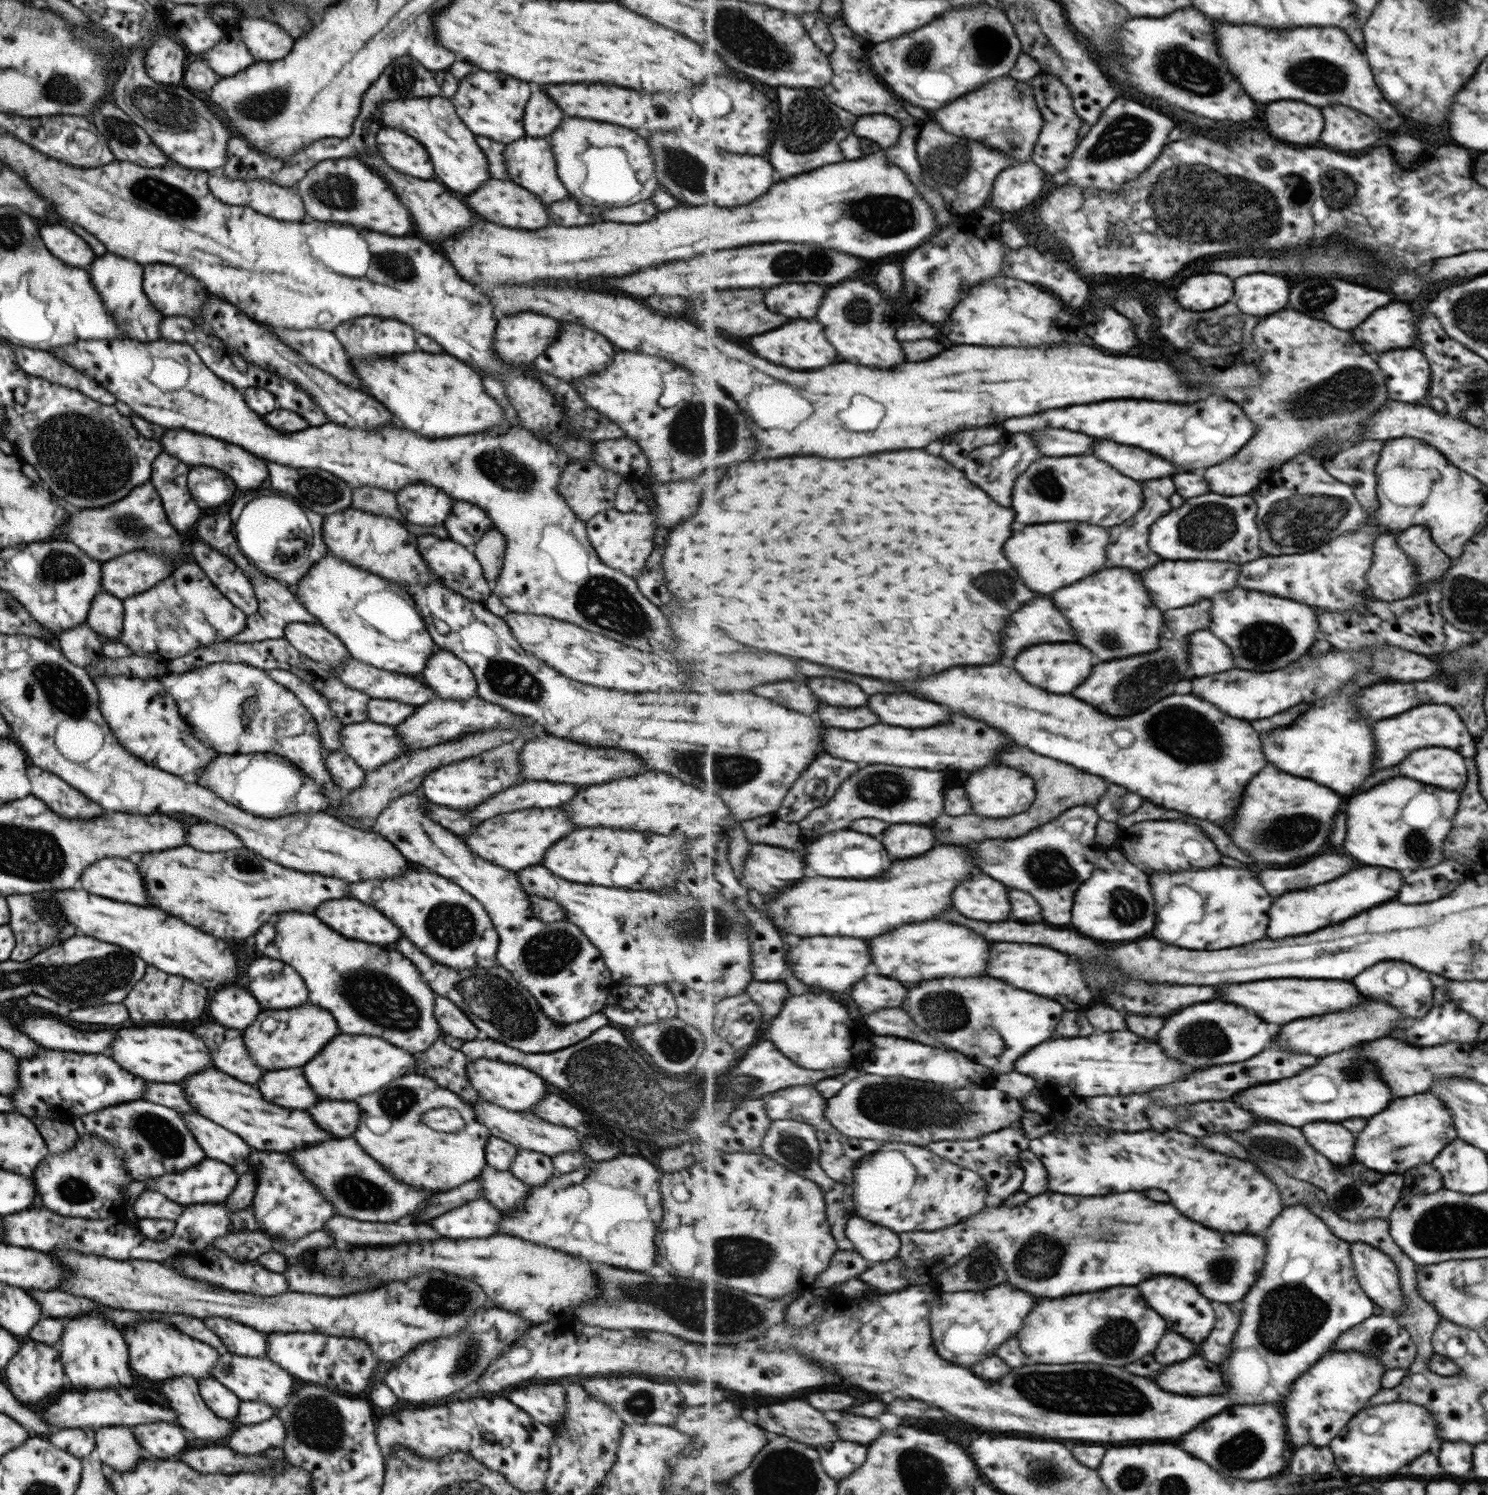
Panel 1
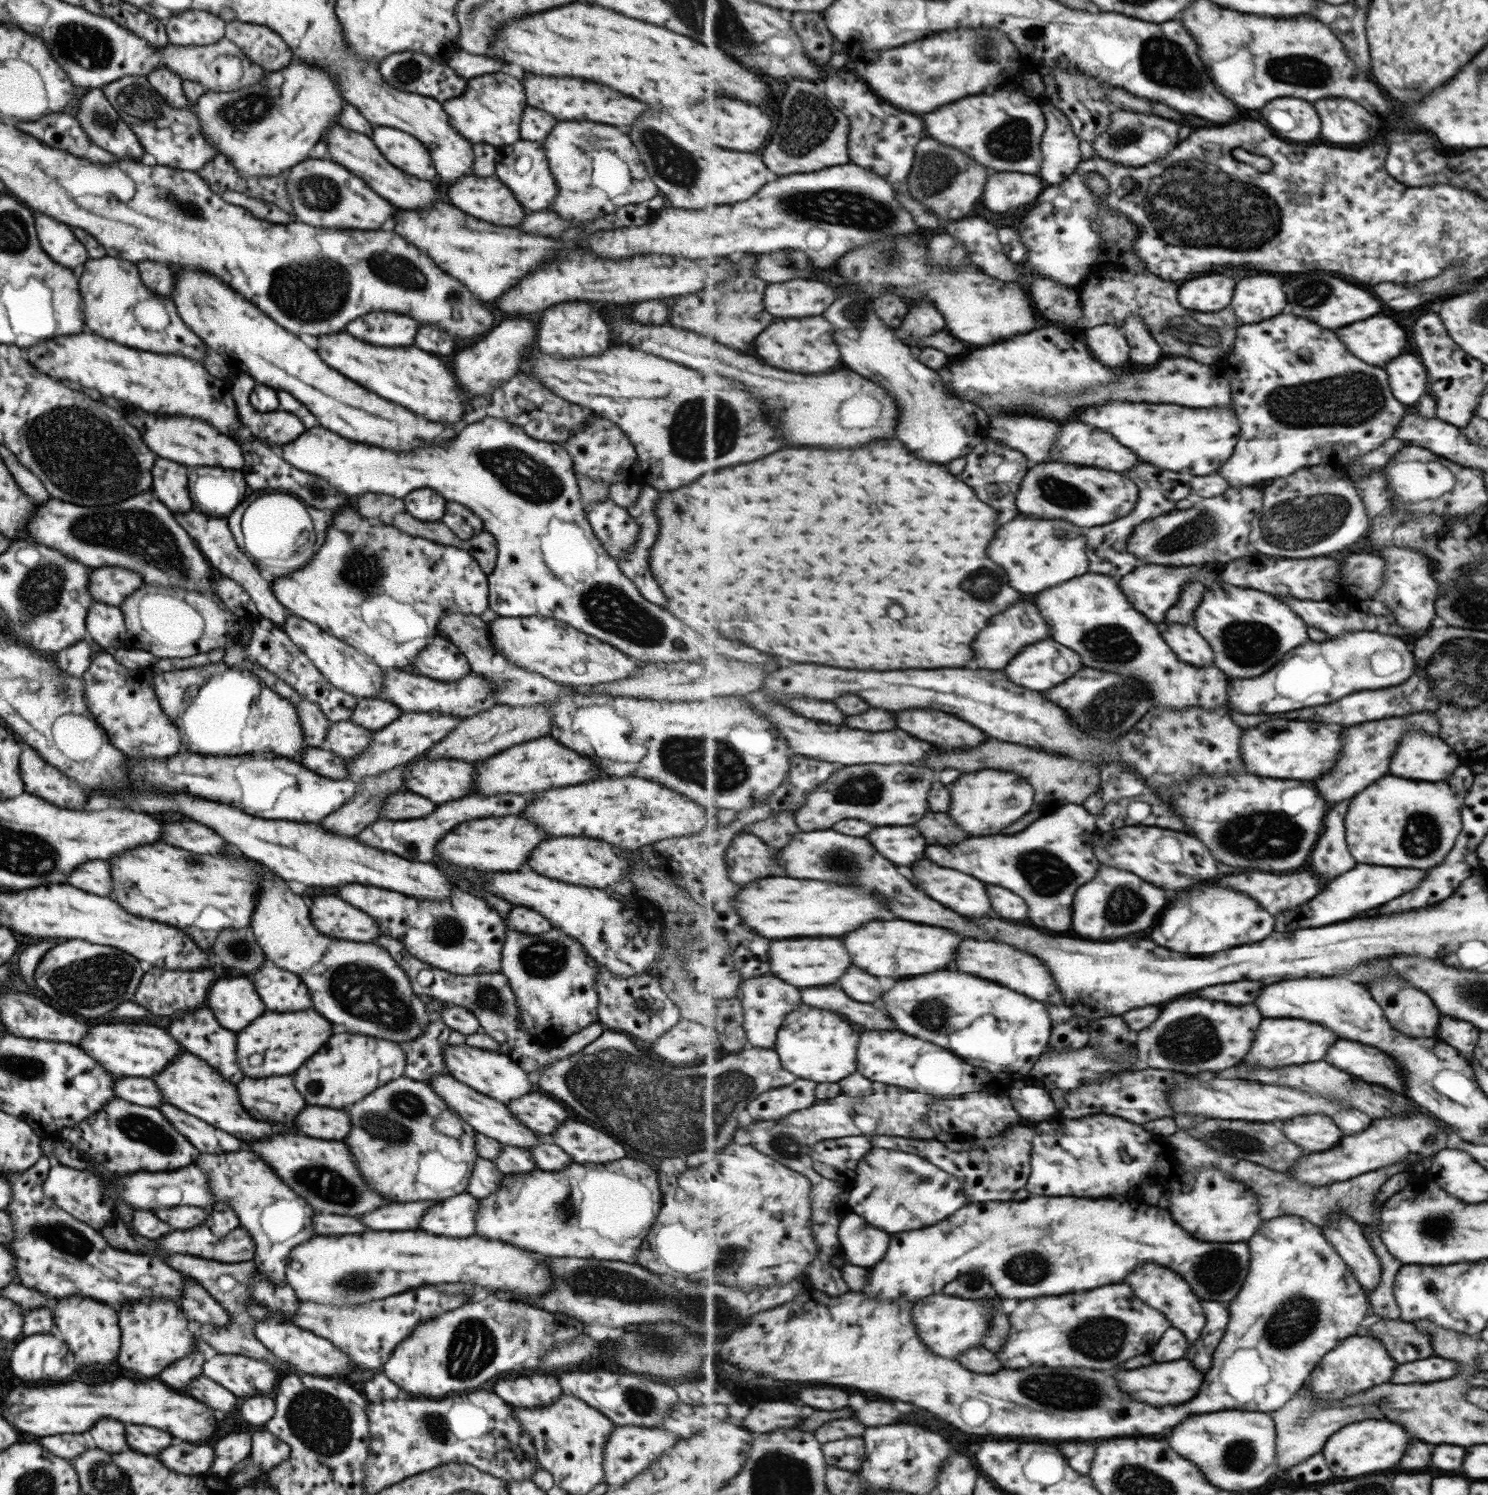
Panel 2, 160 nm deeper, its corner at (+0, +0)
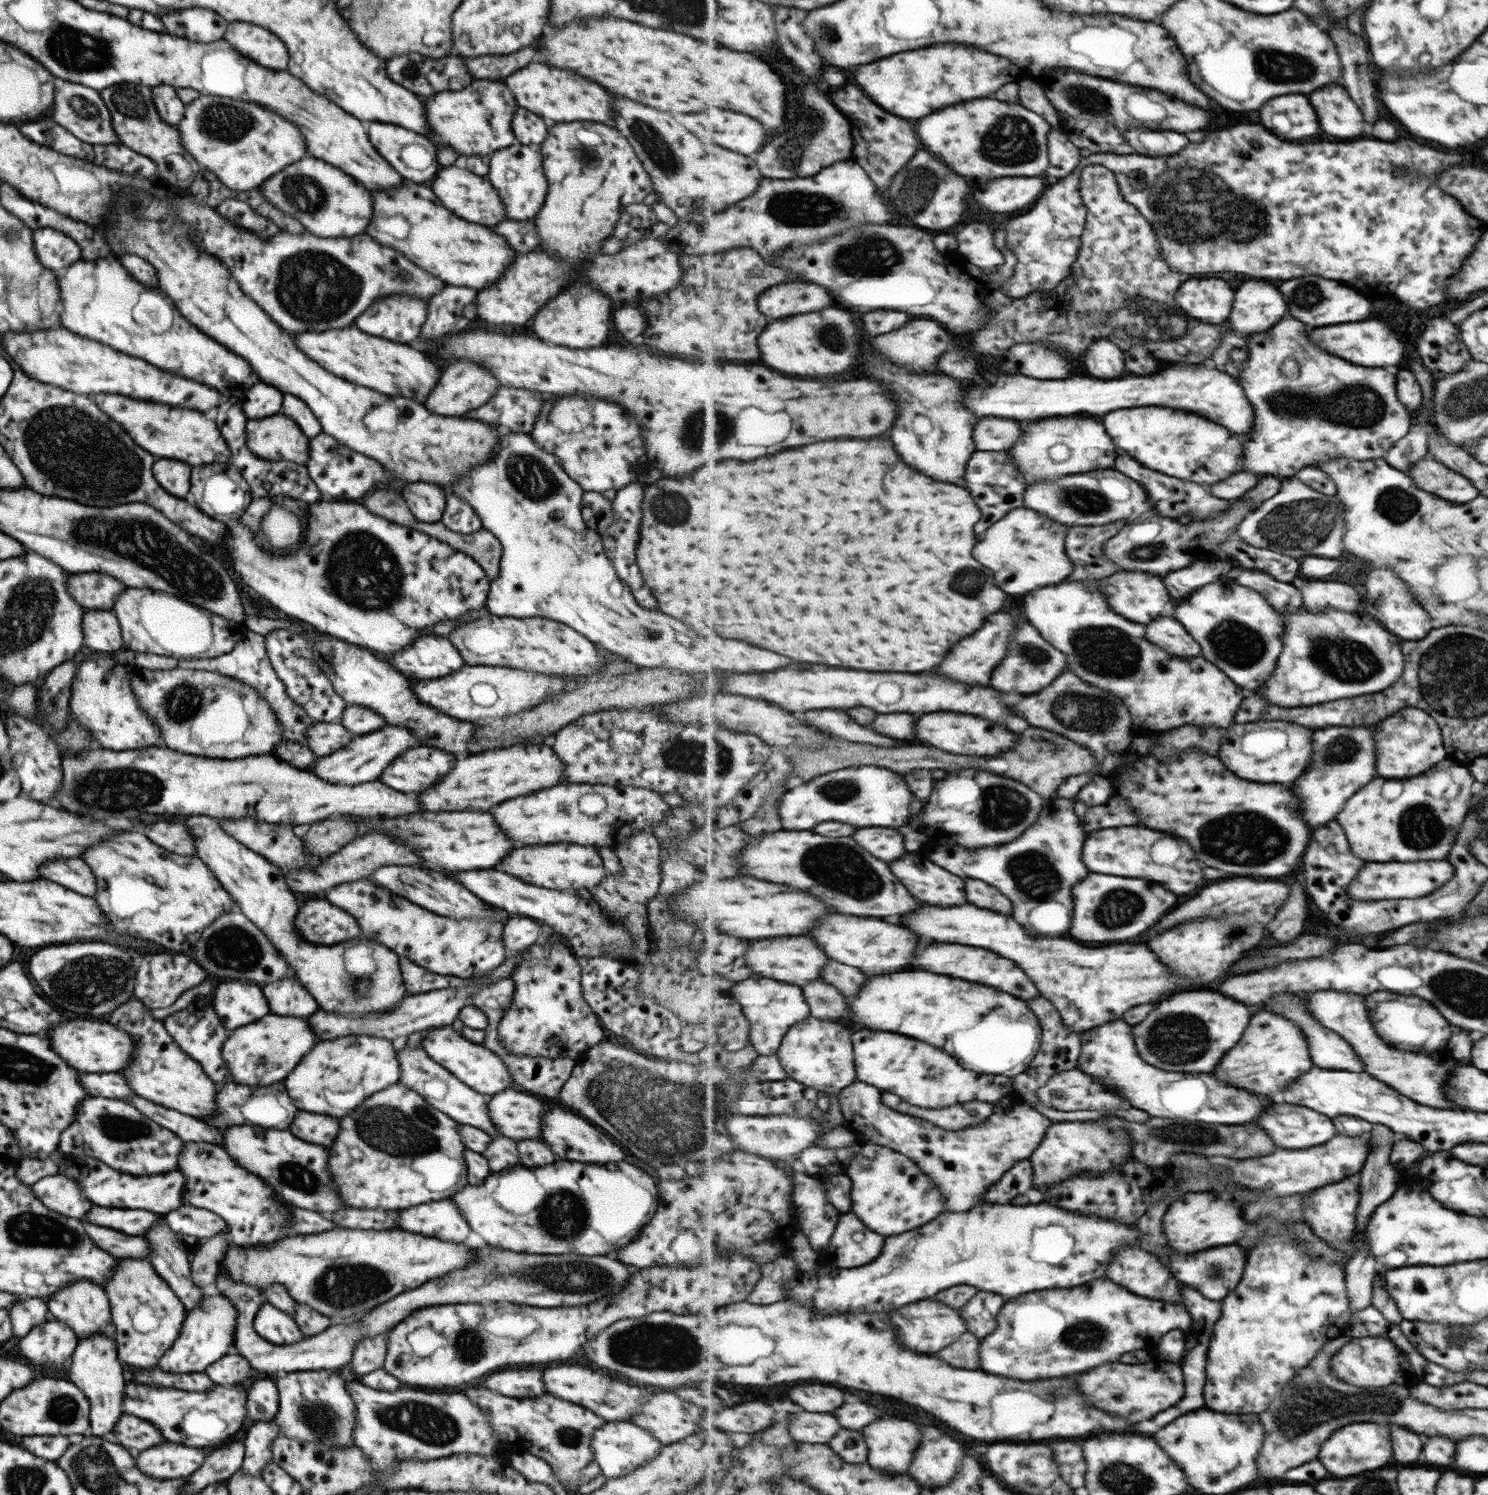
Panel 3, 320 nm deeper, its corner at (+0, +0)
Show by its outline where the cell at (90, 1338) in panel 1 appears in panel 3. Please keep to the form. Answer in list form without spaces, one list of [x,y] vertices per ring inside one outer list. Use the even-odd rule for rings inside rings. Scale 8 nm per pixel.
[[[87,1279],[71,1281],[68,1285],[62,1286],[52,1295],[45,1299],[48,1315],[57,1319],[63,1325],[69,1327],[77,1340],[85,1338],[91,1333],[111,1333],[109,1303],[104,1290],[94,1282]]]

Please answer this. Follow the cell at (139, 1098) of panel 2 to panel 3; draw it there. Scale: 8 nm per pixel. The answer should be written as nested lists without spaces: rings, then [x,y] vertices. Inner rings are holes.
[[[79,1073],[78,1081],[89,1097],[126,1100],[128,1096],[135,1095],[117,1074]]]

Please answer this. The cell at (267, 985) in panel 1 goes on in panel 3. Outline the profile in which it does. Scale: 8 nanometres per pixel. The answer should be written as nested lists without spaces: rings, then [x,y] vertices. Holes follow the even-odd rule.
[[[295,980],[271,982],[263,986],[261,990],[263,990],[263,996],[267,998],[269,1012],[277,1016],[299,1016],[301,1018],[301,1016],[309,1016],[317,1008],[315,1000]]]

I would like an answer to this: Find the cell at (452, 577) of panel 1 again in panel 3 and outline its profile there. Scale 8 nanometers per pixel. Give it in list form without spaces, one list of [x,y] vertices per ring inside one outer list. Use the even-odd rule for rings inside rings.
[[[315,502],[315,504],[309,506],[309,511],[307,510],[306,513],[305,515],[309,516],[307,519],[309,519],[309,530],[311,532],[305,540],[302,540],[303,544],[299,543],[292,550],[292,553],[286,555],[269,554],[267,550],[261,550],[261,545],[259,546],[259,542],[255,540],[253,532],[247,526],[243,526],[241,522],[235,522],[227,530],[224,538],[226,558],[232,562],[232,569],[236,572],[235,575],[238,579],[261,598],[269,601],[270,604],[282,610],[286,615],[295,618],[297,622],[311,625],[319,633],[325,633],[351,645],[365,648],[365,650],[377,655],[378,658],[384,658],[394,653],[395,650],[411,644],[417,636],[417,630],[421,630],[426,626],[433,626],[436,622],[456,619],[467,611],[477,610],[484,606],[491,580],[486,577],[480,564],[465,553],[456,551],[447,544],[423,534],[421,531],[388,522],[376,514],[371,514],[362,504],[359,506],[359,504],[349,504],[349,502]]]

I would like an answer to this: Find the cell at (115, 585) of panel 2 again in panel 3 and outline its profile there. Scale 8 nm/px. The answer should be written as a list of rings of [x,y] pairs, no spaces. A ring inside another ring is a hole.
[[[100,572],[72,573],[65,584],[69,596],[84,610],[111,610],[115,597],[125,587],[113,576]]]

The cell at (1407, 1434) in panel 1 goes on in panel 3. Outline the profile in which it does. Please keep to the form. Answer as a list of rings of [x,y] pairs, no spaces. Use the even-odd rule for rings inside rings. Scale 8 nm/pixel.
[[[1355,1422],[1349,1424],[1333,1434],[1329,1442],[1321,1448],[1318,1459],[1327,1466],[1329,1472],[1333,1472],[1339,1478],[1345,1476],[1355,1476],[1365,1470],[1375,1470],[1381,1468],[1391,1460],[1391,1446],[1389,1446],[1389,1430],[1385,1426],[1373,1424],[1373,1422]]]

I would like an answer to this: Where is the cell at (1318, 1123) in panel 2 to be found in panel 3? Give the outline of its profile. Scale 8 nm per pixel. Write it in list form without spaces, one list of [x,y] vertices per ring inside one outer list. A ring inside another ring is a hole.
[[[1273,1104],[1261,1118],[1257,1118],[1257,1124],[1277,1142],[1277,1146],[1287,1148],[1287,1150],[1301,1150],[1301,1148],[1313,1148],[1329,1142],[1337,1136],[1337,1127],[1331,1122],[1326,1114],[1305,1106],[1295,1106],[1295,1104]]]

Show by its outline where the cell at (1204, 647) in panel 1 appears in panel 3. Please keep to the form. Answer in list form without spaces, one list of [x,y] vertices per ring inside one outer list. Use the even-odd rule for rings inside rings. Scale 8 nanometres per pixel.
[[[1159,618],[1157,622],[1151,622],[1146,636],[1169,654],[1187,656],[1187,659],[1202,656],[1200,643],[1175,618]]]

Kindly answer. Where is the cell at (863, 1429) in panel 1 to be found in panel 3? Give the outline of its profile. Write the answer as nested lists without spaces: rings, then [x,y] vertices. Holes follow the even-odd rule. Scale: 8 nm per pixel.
[[[795,1412],[789,1414],[789,1428],[791,1436],[799,1442],[809,1444],[827,1444],[839,1430],[839,1420],[831,1414],[819,1414],[819,1412]]]

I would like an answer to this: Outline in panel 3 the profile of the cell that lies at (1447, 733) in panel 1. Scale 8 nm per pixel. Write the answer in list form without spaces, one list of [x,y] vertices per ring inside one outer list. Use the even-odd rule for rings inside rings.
[[[1349,726],[1325,727],[1315,732],[1315,750],[1307,772],[1290,784],[1293,793],[1301,800],[1302,819],[1311,826],[1319,828],[1337,818],[1345,802],[1355,796],[1369,780],[1375,776],[1375,748],[1371,742],[1373,732],[1369,728],[1349,728]]]

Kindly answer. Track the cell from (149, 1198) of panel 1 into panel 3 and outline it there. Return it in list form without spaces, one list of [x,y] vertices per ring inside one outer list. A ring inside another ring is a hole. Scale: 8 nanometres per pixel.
[[[179,1206],[162,1217],[171,1232],[190,1235],[202,1241],[228,1230],[221,1218],[203,1208],[197,1210],[191,1206]]]

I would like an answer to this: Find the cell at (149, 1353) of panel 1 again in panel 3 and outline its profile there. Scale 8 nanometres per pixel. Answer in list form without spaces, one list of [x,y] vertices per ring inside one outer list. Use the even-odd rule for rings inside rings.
[[[123,1257],[117,1258],[116,1262],[102,1288],[109,1303],[116,1357],[127,1368],[147,1369],[157,1366],[159,1357],[171,1348],[179,1336],[187,1310],[155,1273],[147,1259]]]

